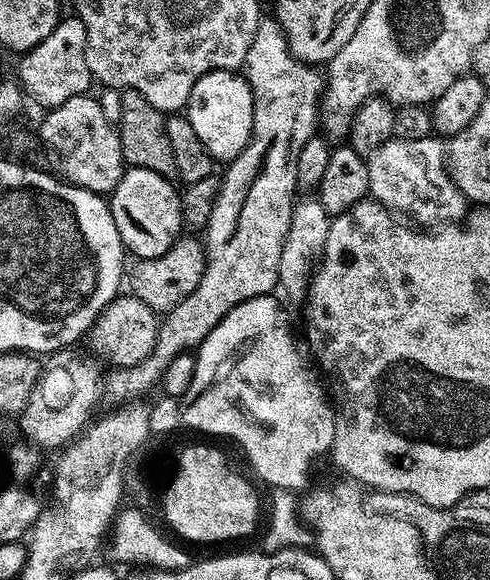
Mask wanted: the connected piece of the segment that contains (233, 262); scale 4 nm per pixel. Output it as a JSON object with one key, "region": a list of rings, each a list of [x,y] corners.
{"region":[[[263,18],[257,27],[255,38],[251,42],[251,50],[247,50],[247,58],[244,67],[249,68],[247,79],[249,89],[253,95],[253,133],[247,142],[247,146],[234,160],[228,161],[225,177],[219,180],[215,206],[211,210],[211,218],[203,232],[205,245],[205,273],[199,282],[199,286],[179,306],[175,306],[170,312],[164,313],[163,323],[159,330],[159,338],[155,344],[155,350],[146,360],[139,362],[139,366],[130,368],[118,368],[110,371],[107,376],[107,388],[114,392],[117,398],[137,398],[149,387],[160,381],[163,370],[171,358],[175,358],[180,352],[193,350],[201,341],[219,326],[221,319],[235,306],[247,302],[256,296],[268,296],[279,284],[277,271],[279,270],[279,254],[283,254],[283,246],[289,222],[295,193],[299,185],[295,174],[295,162],[299,158],[299,150],[303,150],[303,142],[315,134],[313,128],[317,124],[317,104],[322,103],[323,93],[327,85],[324,75],[321,76],[316,67],[310,66],[294,56],[289,44],[285,41],[285,35],[276,19]]]}

